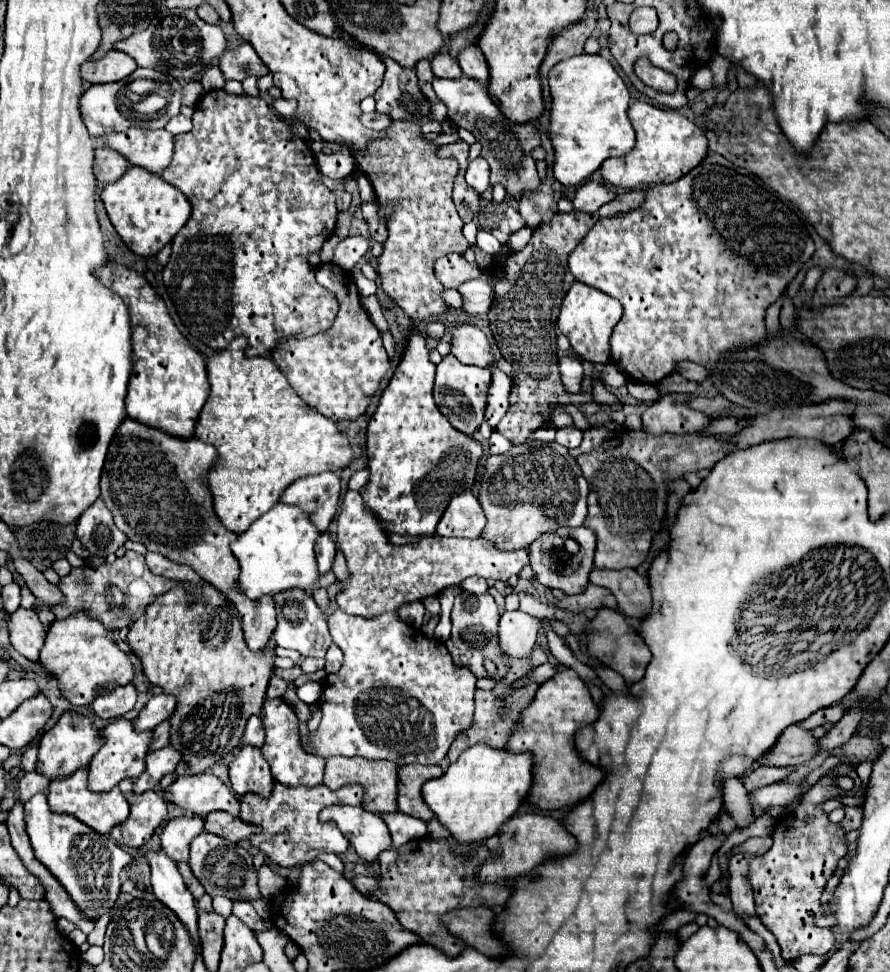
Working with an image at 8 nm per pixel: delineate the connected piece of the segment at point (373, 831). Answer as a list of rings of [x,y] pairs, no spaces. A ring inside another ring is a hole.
[[[328,806],[320,812],[320,822],[336,822],[360,858],[374,862],[382,850],[392,844],[384,820],[376,814],[362,810],[362,806]]]

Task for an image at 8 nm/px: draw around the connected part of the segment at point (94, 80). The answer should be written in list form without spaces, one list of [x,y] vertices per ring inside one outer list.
[[[110,50],[104,58],[100,60],[90,60],[82,64],[82,78],[90,84],[104,84],[104,82],[118,82],[130,76],[136,70],[136,62],[120,52],[120,50]]]

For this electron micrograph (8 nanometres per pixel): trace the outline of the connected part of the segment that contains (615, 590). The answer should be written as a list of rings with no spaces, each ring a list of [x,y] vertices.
[[[594,568],[590,572],[590,582],[596,586],[608,588],[618,602],[618,608],[628,618],[644,618],[650,610],[650,588],[644,576],[640,576],[634,568],[624,570],[600,570]]]

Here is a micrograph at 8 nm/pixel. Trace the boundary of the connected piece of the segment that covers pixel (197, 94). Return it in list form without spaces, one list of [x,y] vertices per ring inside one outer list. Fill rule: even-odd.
[[[190,80],[188,84],[184,84],[182,90],[182,106],[196,106],[196,102],[200,102],[200,98],[204,96],[204,88],[198,80]]]

